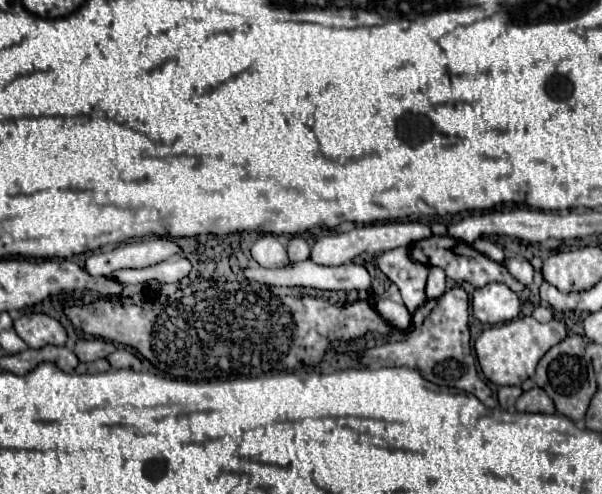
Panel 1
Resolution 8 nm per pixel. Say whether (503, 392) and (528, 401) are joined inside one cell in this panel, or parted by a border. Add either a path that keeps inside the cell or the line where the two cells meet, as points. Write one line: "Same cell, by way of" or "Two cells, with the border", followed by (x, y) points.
Two cells, with the border (515, 410), (514, 405), (516, 405), (516, 401), (519, 399), (519, 396), (521, 396), (521, 394), (524, 392)

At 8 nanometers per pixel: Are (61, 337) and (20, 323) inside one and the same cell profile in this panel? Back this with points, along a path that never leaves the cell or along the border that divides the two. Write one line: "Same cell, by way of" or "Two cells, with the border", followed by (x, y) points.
Same cell, by way of (41, 320)

